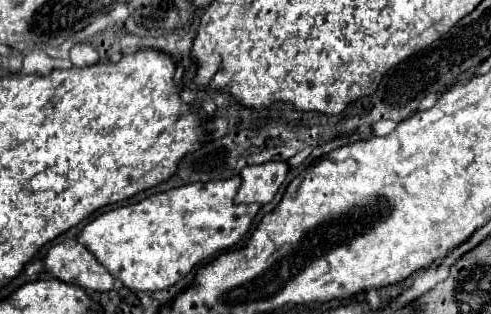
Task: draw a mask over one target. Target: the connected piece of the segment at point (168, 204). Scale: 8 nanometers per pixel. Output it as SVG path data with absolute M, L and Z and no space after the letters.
M233 176L227 180L213 180L213 182L197 182L197 184L187 184L181 188L173 188L161 194L153 194L137 204L121 206L109 212L103 212L95 220L91 220L83 232L79 234L79 242L89 248L95 258L109 270L121 284L133 290L165 290L173 284L177 284L181 278L185 278L193 266L197 266L201 260L229 250L237 246L237 242L249 232L249 226L259 212L263 204L235 204L235 194L239 190L241 178Z

